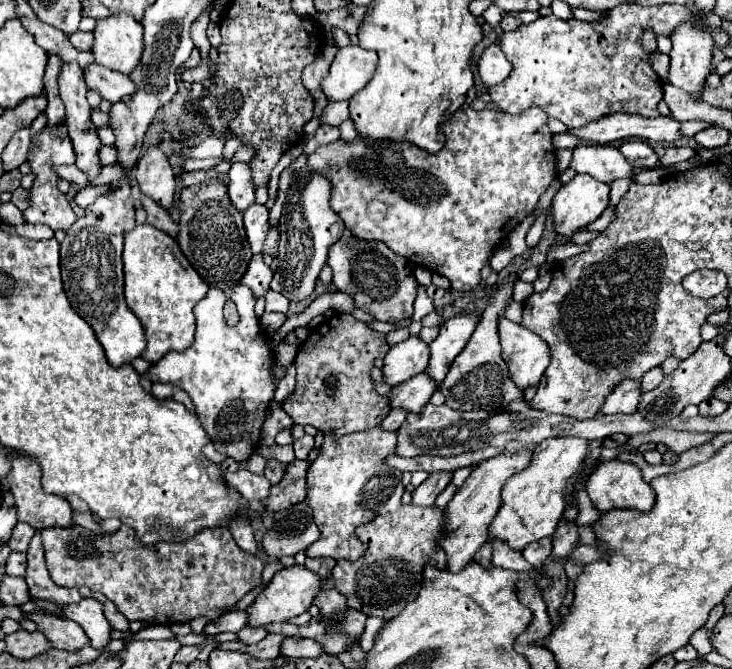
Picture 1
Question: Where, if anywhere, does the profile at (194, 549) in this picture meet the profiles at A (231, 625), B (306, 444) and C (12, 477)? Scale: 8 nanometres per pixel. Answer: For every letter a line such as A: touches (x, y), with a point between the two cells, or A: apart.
A: touches (220, 617)
B: apart
C: touches (57, 526)

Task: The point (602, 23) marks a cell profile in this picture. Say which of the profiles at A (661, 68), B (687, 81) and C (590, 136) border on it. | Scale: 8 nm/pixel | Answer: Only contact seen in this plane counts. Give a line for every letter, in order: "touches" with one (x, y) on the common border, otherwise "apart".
A: touches (652, 68)
B: touches (680, 27)
C: touches (612, 114)

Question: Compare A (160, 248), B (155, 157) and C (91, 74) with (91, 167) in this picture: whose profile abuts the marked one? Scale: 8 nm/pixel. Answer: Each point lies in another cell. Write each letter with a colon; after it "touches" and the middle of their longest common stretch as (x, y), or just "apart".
A: apart
B: apart
C: touches (85, 80)

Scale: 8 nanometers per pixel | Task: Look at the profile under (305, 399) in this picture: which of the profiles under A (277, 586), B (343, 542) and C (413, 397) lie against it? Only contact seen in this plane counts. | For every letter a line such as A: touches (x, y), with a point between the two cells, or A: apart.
A: apart
B: touches (351, 432)
C: touches (388, 402)

